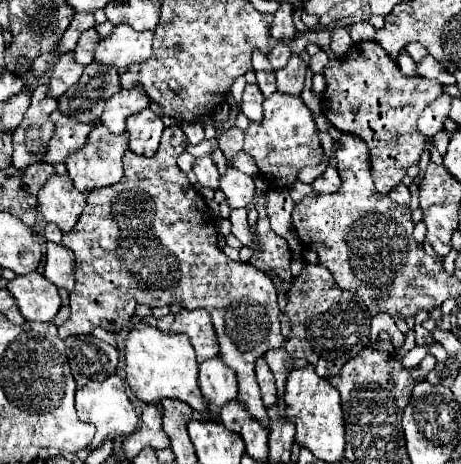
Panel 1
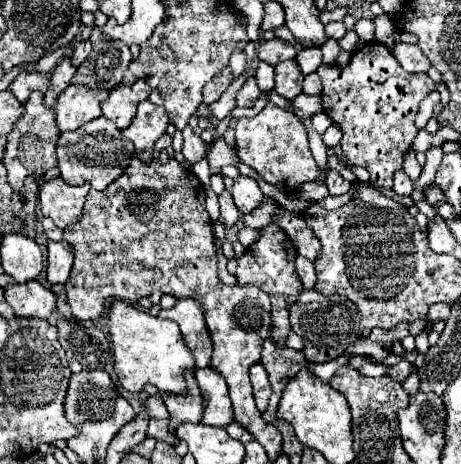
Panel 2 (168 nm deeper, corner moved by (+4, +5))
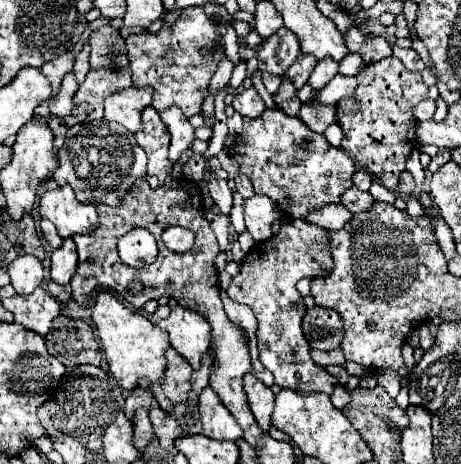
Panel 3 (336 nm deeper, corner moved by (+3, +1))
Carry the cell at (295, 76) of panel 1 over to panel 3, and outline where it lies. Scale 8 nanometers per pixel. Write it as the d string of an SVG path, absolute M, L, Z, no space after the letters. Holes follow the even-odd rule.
M282 80L280 90L274 94L274 102L288 116L298 116L298 110L302 106L302 102L296 96L296 88L290 80Z

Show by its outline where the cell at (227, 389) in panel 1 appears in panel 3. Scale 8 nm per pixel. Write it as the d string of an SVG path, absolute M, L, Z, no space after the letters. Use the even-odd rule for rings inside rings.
M208 386L200 394L200 418L204 426L204 436L212 440L232 440L242 438L242 428L230 416L228 408L218 400L214 390Z

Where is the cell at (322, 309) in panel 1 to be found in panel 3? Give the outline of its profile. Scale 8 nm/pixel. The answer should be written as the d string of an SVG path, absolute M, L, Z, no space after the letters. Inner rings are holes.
M314 306L310 310L306 310L304 322L302 322L306 340L310 342L312 348L336 348L340 346L344 334L342 334L342 320L338 316L338 312L330 310L330 308L320 308Z

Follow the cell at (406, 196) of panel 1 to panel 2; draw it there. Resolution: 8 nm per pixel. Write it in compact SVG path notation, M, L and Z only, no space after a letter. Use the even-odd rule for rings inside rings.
M397 170L397 172L395 172L393 190L395 190L399 196L411 196L411 192L413 192L413 182L407 178L407 174L405 174L403 170Z

